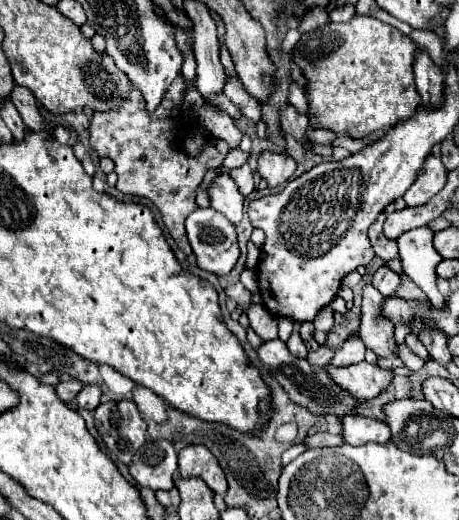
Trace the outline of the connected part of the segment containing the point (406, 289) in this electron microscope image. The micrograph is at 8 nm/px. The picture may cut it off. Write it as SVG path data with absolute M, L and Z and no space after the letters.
M401 275L403 277L403 283L399 285L399 289L397 289L397 295L399 297L403 297L403 299L417 299L417 301L427 301L427 295L409 279L409 277L405 277L405 275Z

